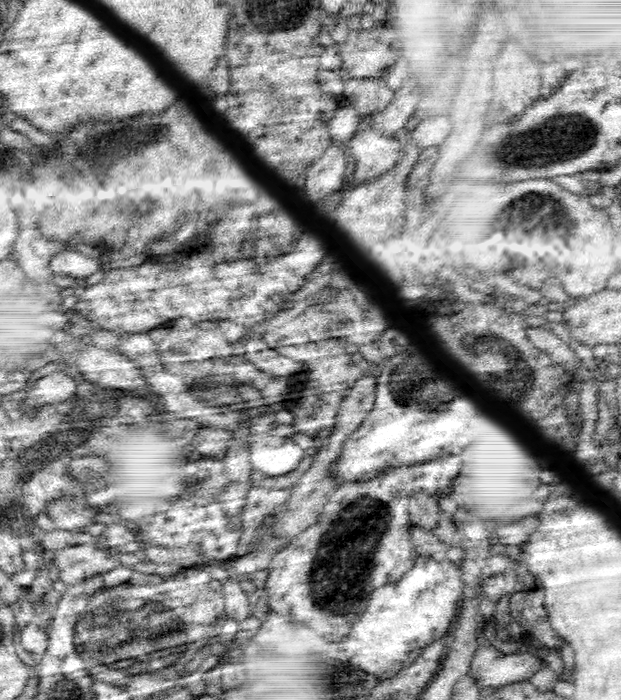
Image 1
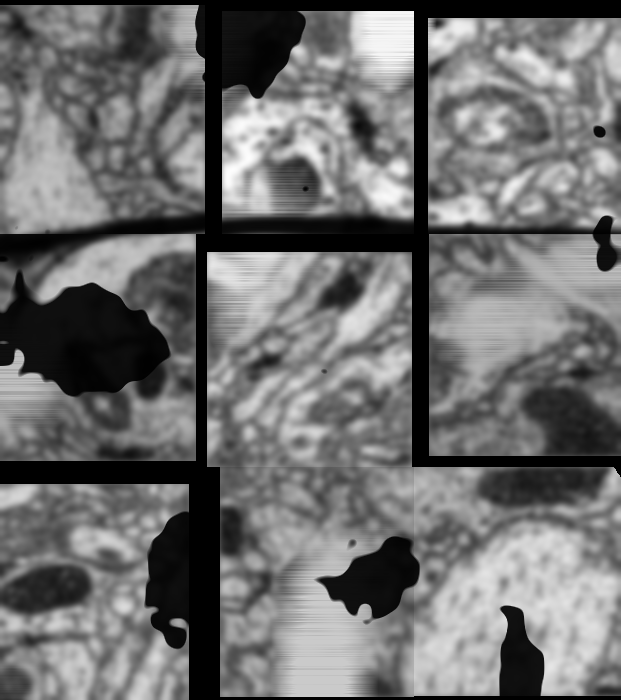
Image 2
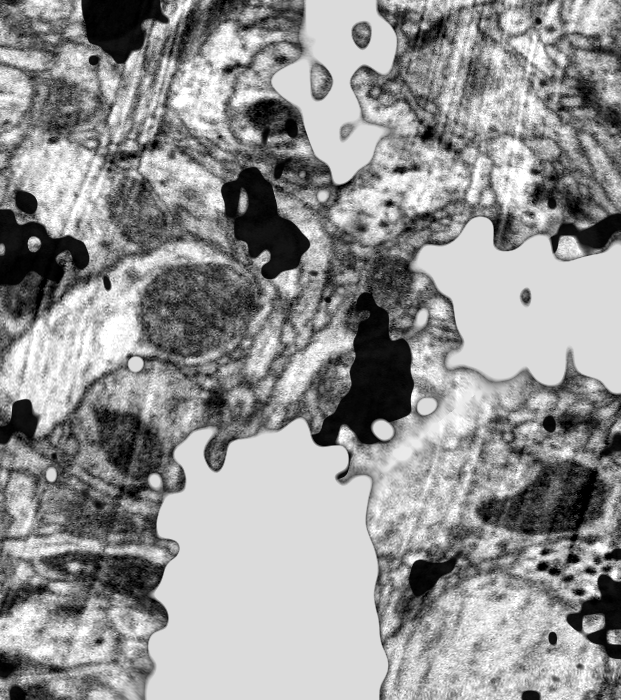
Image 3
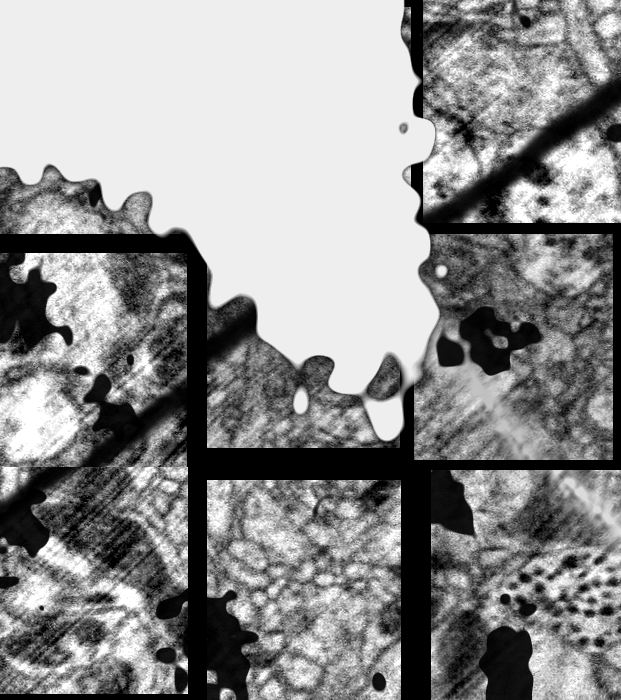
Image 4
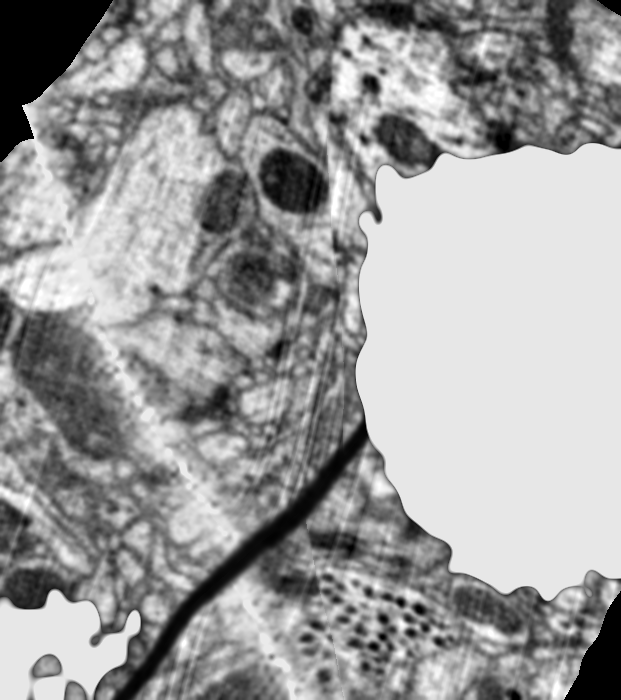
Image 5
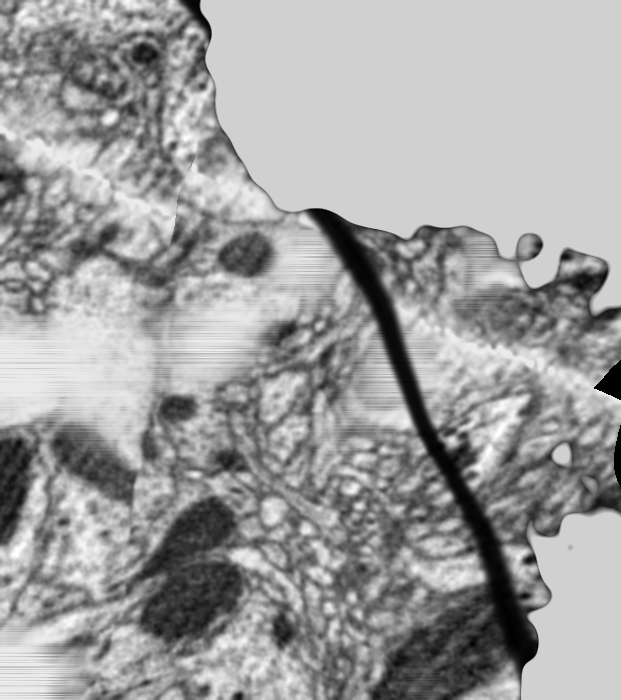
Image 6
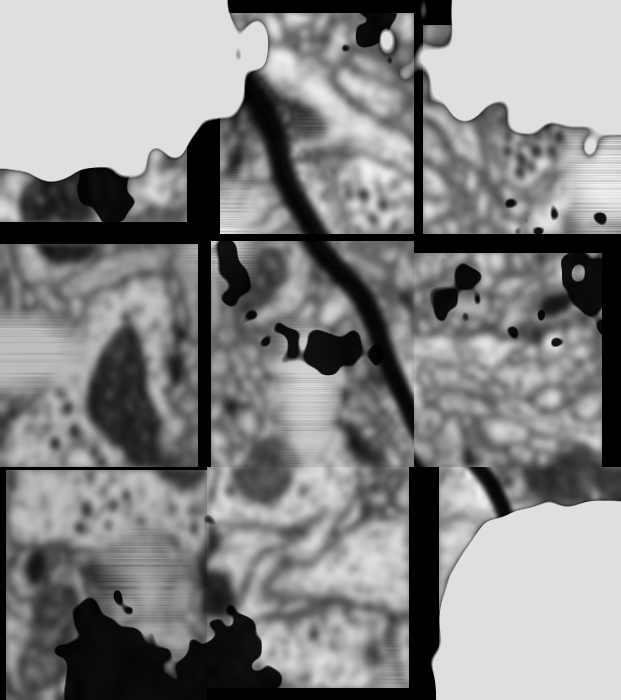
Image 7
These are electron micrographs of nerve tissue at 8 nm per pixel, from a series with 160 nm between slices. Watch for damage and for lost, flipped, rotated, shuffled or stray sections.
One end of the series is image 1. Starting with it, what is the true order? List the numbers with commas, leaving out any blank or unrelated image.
1, 2, 3, 4, 5, 6, 7

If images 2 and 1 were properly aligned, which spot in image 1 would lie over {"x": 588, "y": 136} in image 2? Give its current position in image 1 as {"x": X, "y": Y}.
{"x": 37, "y": 614}

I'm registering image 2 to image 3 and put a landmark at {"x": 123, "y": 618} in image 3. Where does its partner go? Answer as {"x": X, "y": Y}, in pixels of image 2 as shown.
{"x": 95, "y": 594}

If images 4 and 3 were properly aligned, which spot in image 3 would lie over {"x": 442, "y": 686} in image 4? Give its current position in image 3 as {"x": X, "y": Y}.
{"x": 414, "y": 683}

